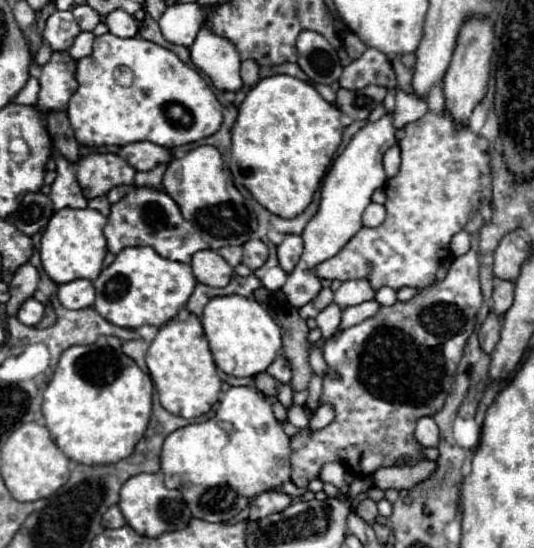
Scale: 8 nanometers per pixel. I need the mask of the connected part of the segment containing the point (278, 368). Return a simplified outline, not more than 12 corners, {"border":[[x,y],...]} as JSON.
{"border":[[281,352],[267,374],[281,384],[291,382],[291,368]]}

